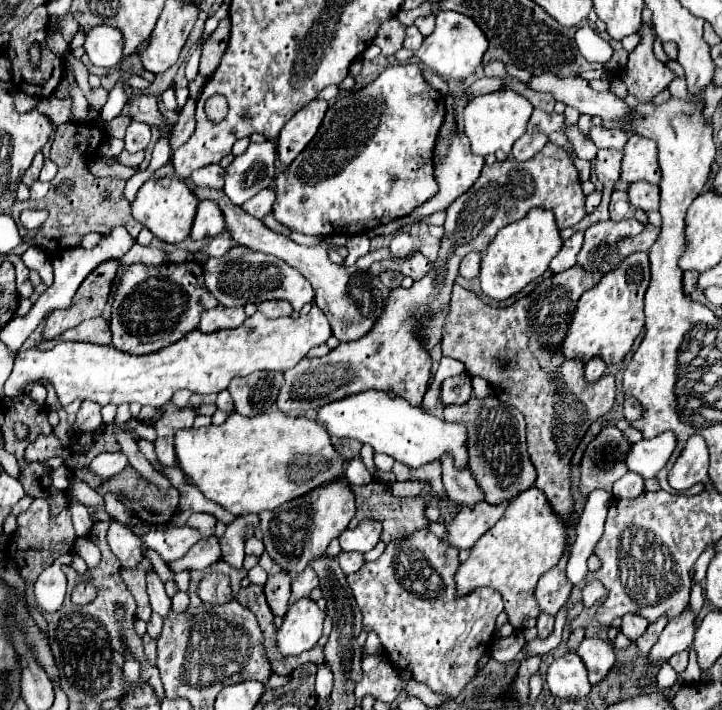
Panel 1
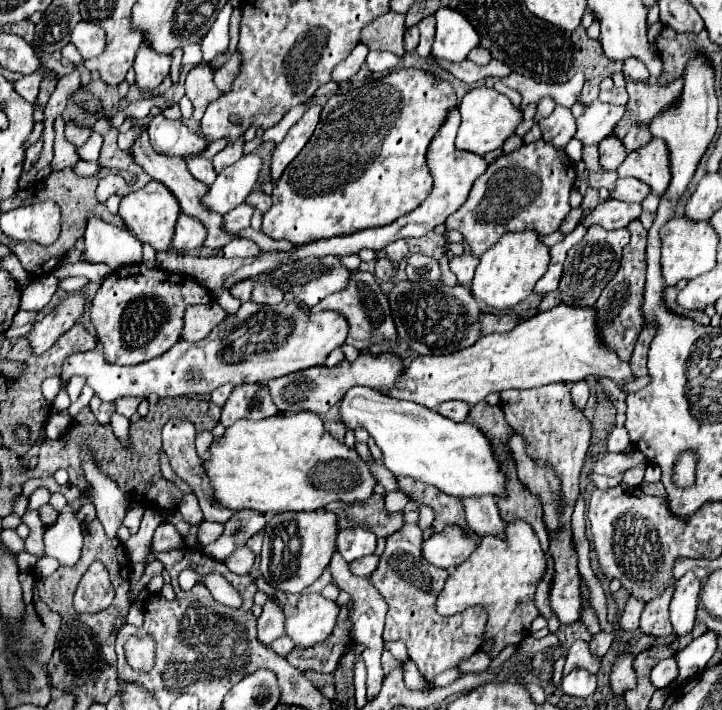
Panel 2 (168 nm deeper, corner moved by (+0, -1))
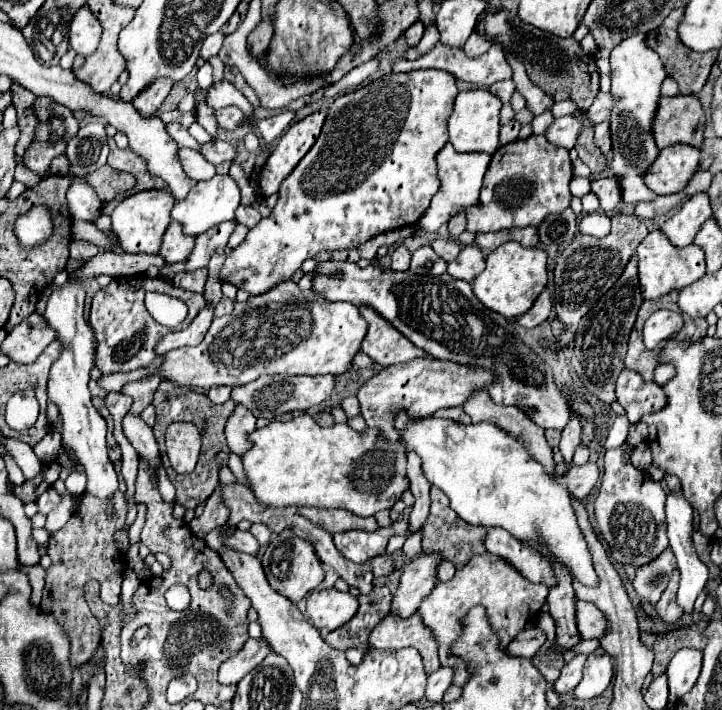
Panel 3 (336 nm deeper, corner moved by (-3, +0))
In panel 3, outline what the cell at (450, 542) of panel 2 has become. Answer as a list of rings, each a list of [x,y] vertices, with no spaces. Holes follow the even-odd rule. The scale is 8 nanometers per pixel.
[[[422,551],[404,567],[388,615],[406,619],[416,611],[420,601],[432,591],[432,585],[436,585],[438,561],[442,561],[440,555],[424,555]]]

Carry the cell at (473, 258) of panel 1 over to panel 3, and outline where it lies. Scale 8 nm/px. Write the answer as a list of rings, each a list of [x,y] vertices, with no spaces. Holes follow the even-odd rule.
[[[466,245],[462,247],[460,255],[448,263],[448,273],[456,279],[464,279],[472,283],[476,275],[484,271],[484,255],[478,249],[478,245]]]

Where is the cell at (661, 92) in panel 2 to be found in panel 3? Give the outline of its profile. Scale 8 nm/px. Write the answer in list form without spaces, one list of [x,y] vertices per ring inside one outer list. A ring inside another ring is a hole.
[[[662,97],[660,111],[656,113],[654,135],[660,149],[674,143],[700,147],[704,141],[704,111],[698,97]]]

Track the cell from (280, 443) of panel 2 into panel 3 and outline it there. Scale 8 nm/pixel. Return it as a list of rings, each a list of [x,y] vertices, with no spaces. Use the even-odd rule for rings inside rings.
[[[302,413],[286,423],[272,421],[256,429],[250,439],[254,447],[242,457],[244,469],[254,495],[268,507],[332,507],[368,517],[380,509],[392,509],[410,487],[404,445],[382,439],[380,429],[374,427],[364,431],[354,431],[346,423],[320,427],[308,413]]]

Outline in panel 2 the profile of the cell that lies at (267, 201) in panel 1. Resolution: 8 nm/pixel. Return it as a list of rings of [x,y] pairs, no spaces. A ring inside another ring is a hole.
[[[239,204],[237,208],[233,208],[233,212],[225,214],[225,228],[227,232],[239,232],[243,228],[249,228],[251,224],[251,216],[255,212],[255,206],[251,204]]]

